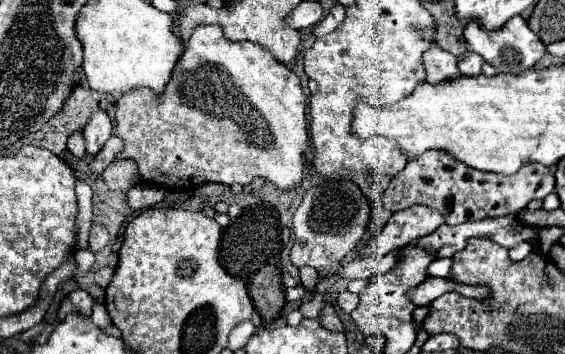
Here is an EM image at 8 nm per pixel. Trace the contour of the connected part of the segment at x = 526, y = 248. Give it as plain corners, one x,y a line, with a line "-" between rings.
521,243
519,247
515,247
515,249
509,249
509,259
513,261
513,263
517,263
517,261
523,261
529,253
531,253
531,247
533,247
533,243

